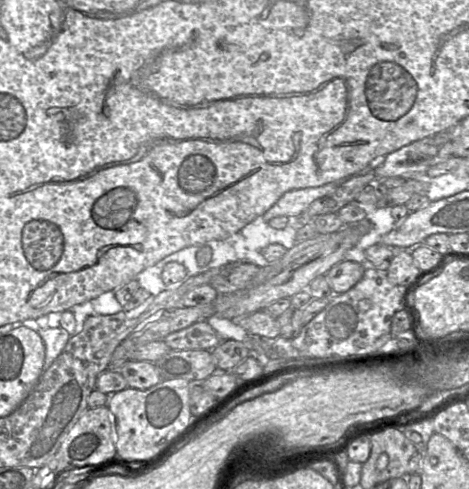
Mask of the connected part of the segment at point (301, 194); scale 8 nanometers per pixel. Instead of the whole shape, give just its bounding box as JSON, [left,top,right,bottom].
[263,181,344,222]

